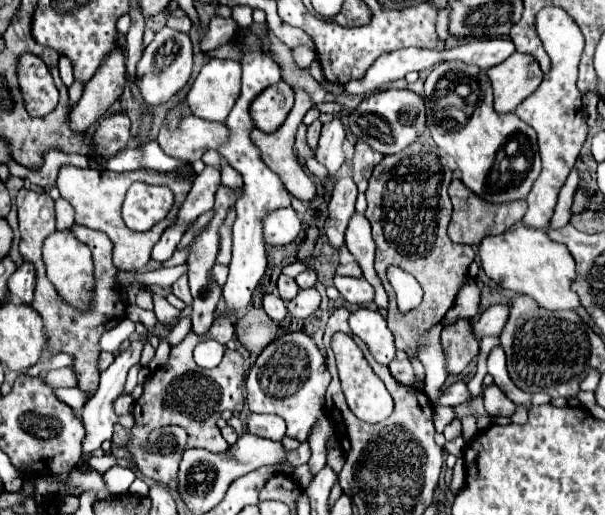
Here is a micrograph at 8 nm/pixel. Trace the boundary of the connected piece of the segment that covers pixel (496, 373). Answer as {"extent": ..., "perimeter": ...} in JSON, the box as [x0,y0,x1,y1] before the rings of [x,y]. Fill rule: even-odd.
{"extent":[487,346,531,406],"perimeter":[[[495,346],[491,352],[489,352],[489,358],[487,358],[487,368],[489,368],[489,374],[493,376],[495,384],[501,388],[501,392],[507,394],[507,398],[511,398],[515,404],[525,404],[529,406],[529,400],[531,396],[521,392],[513,380],[509,378],[507,374],[507,364],[505,364],[505,350],[501,346]]]}

